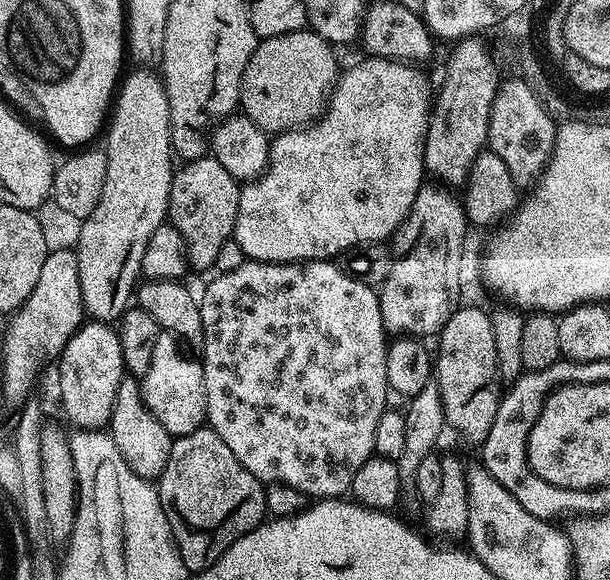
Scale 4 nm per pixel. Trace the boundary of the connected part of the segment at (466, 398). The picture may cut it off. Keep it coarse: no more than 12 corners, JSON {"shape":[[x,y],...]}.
{"shape":[[456,309],[437,335],[443,420],[482,443],[501,417],[491,313]]}

